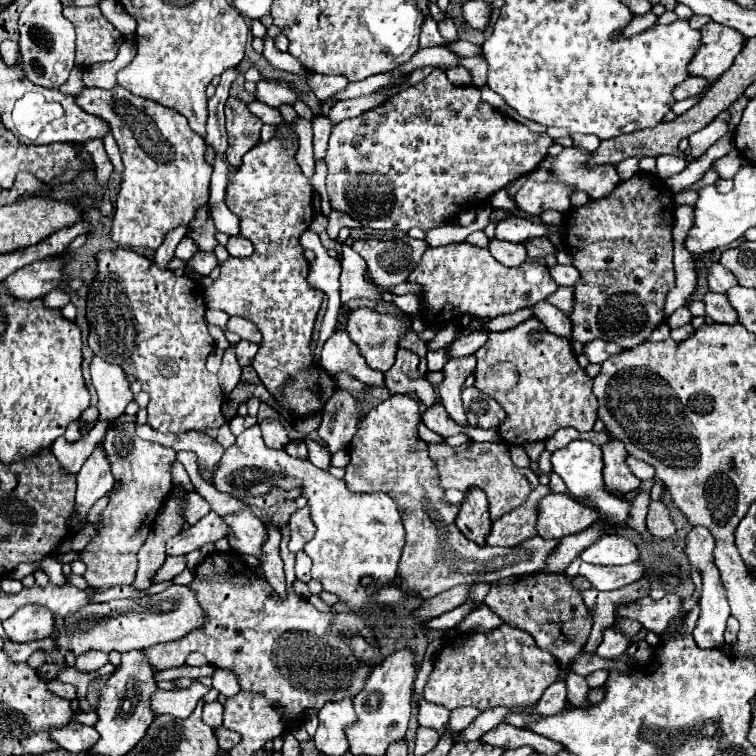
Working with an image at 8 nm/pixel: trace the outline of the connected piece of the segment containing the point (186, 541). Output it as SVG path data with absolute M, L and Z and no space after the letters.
M214 511L204 515L196 525L188 527L174 539L166 543L166 553L168 555L188 555L196 549L200 549L206 543L214 543L222 537L228 535L228 525L224 525L222 517Z

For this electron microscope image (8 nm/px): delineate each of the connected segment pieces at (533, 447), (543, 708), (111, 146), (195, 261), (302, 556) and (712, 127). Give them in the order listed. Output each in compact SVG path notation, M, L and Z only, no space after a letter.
M544 441L531 442L524 444L523 448L525 449L530 460L537 462L541 453L545 450L545 444Z
M558 679L544 691L544 695L540 697L534 713L556 715L564 709L564 705L566 705L566 683L562 679Z
M111 133L106 135L103 141L104 141L105 150L108 154L108 157L110 158L114 170L119 174L123 174L124 166L121 160L121 153L113 135Z
M198 251L198 253L188 261L188 267L192 267L196 273L200 273L200 275L204 275L204 277L208 277L210 271L212 271L216 265L218 265L216 255L214 255L214 253L202 253L202 251Z
M304 551L296 554L295 573L296 577L308 583L311 577L312 561Z
M722 111L712 123L708 123L704 129L690 135L688 141L690 141L692 153L690 153L687 163L690 164L692 161L697 160L698 157L702 157L704 151L708 151L708 147L712 143L716 143L720 137L728 135L728 129L730 129L730 113Z

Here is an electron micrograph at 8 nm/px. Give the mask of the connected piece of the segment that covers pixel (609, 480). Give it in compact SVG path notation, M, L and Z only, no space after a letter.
M612 439L602 447L604 451L604 481L606 489L618 497L624 497L628 491L640 487L640 479L634 477L626 465L626 449L618 439Z

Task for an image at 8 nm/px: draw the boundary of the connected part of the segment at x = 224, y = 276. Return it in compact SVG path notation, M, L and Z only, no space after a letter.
M288 123L278 125L278 131L274 139L268 143L258 143L254 149L250 149L244 155L244 161L236 175L230 179L228 191L226 191L226 205L228 209L238 215L240 219L240 235L250 239L254 245L254 253L250 257L242 259L228 259L220 267L220 277L214 281L212 287L206 289L206 305L210 309L226 311L228 315L238 315L244 319L250 319L258 331L262 333L260 349L252 361L252 367L256 369L260 381L268 389L268 393L276 399L280 407L284 407L290 413L296 413L298 419L304 419L312 413L322 413L326 401L336 393L334 377L316 361L312 351L312 331L318 315L318 307L322 305L324 293L318 289L312 289L306 281L308 275L308 261L304 259L304 249L298 243L298 237L308 229L314 209L312 209L312 185L310 179L302 175L298 163L294 161L298 137L294 129Z

